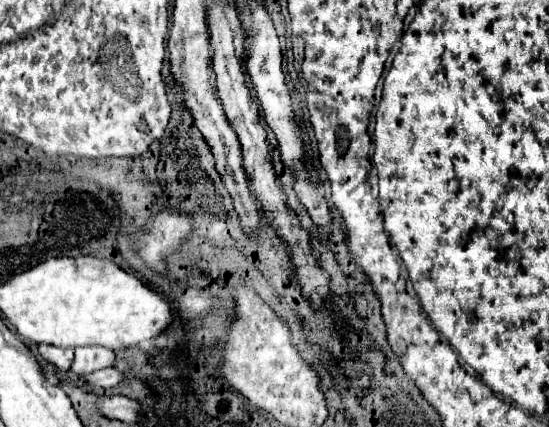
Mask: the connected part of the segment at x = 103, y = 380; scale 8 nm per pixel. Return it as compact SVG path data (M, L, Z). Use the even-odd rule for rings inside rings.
M104 368L104 370L98 370L96 374L84 376L84 380L88 384L92 384L92 386L100 386L100 388L108 390L108 388L114 388L120 382L124 382L126 380L126 374L120 372L120 370L116 370L116 368Z

